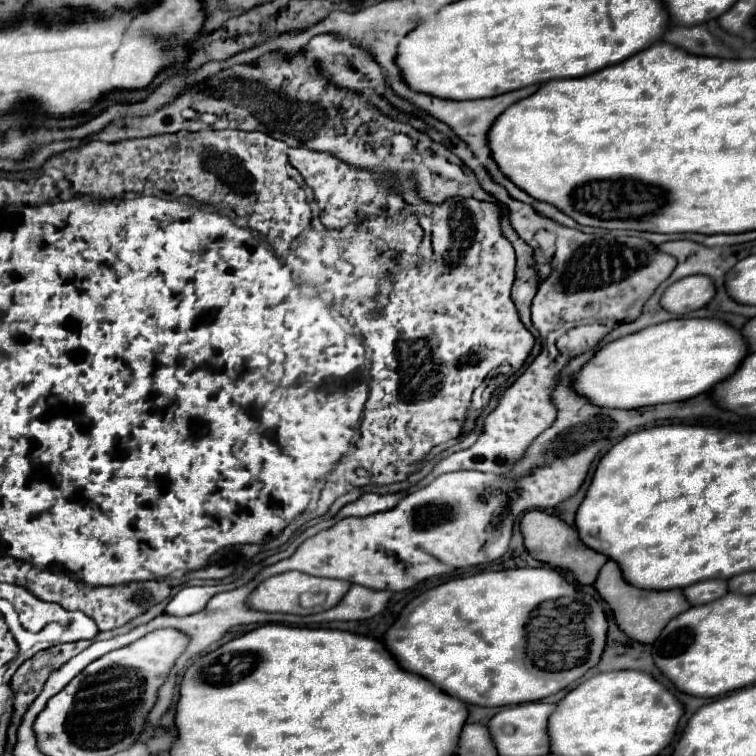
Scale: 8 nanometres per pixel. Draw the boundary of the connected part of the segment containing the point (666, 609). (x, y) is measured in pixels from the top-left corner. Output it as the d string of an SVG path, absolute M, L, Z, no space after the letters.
M609 560L609 562L601 568L601 572L599 572L599 576L597 576L593 588L595 588L595 590L599 592L599 596L609 604L609 608L611 608L611 612L613 612L613 616L615 616L615 622L617 622L617 626L621 628L621 632L625 632L629 638L633 638L633 640L637 640L637 642L641 642L641 644L651 644L651 642L661 634L661 630L667 626L667 622L669 622L671 618L675 618L675 616L681 614L683 610L691 608L681 590L655 592L655 590L639 590L639 588L635 588L635 586L629 586L629 584L623 580L621 570L619 570L619 566L617 566L613 560Z

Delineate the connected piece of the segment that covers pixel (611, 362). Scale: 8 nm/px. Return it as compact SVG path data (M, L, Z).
M681 318L669 320L663 324L655 324L633 332L629 336L617 338L605 346L601 346L577 372L575 372L575 394L583 394L591 404L599 404L603 408L643 408L667 402L681 402L699 394L709 392L717 382L729 378L747 356L747 344L739 330L727 326L717 318Z

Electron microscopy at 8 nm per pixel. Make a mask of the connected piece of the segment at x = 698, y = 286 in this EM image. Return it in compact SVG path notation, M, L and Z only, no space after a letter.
M687 276L687 278L681 278L679 282L673 282L661 294L659 304L663 306L663 310L681 316L703 308L713 296L715 296L715 286L711 278Z

